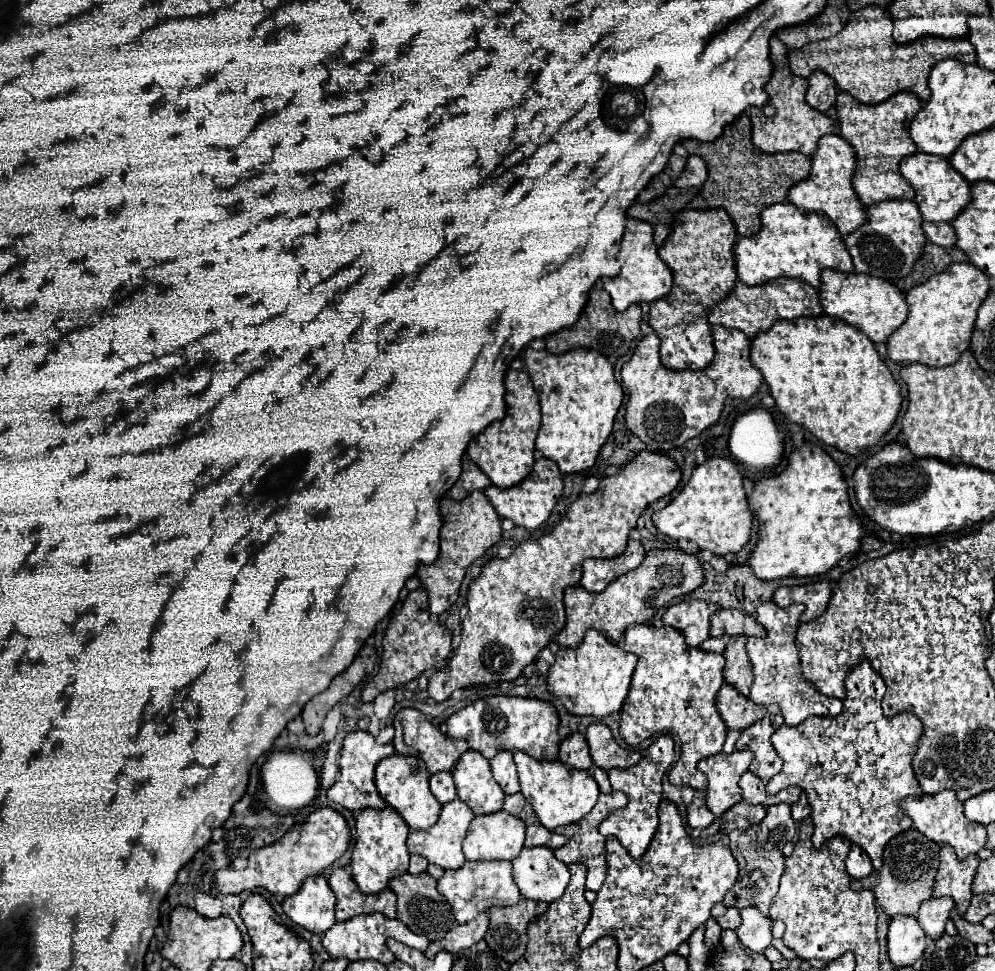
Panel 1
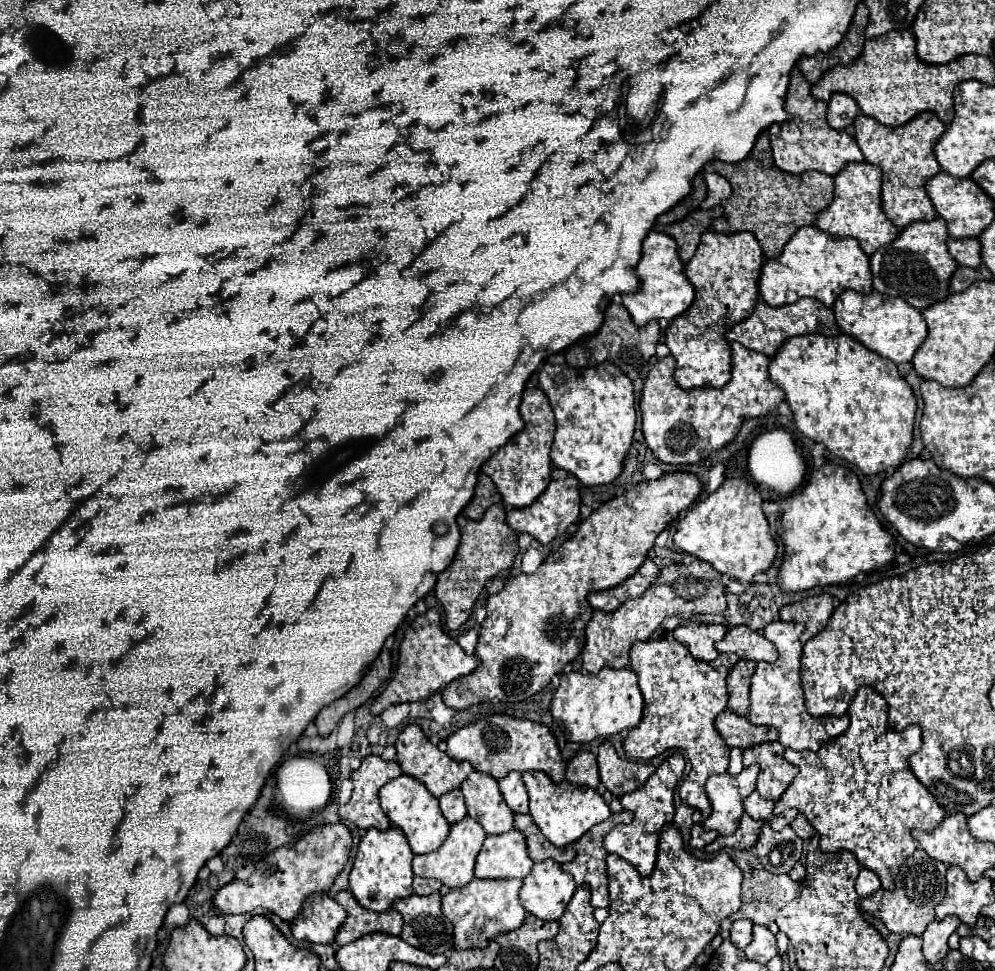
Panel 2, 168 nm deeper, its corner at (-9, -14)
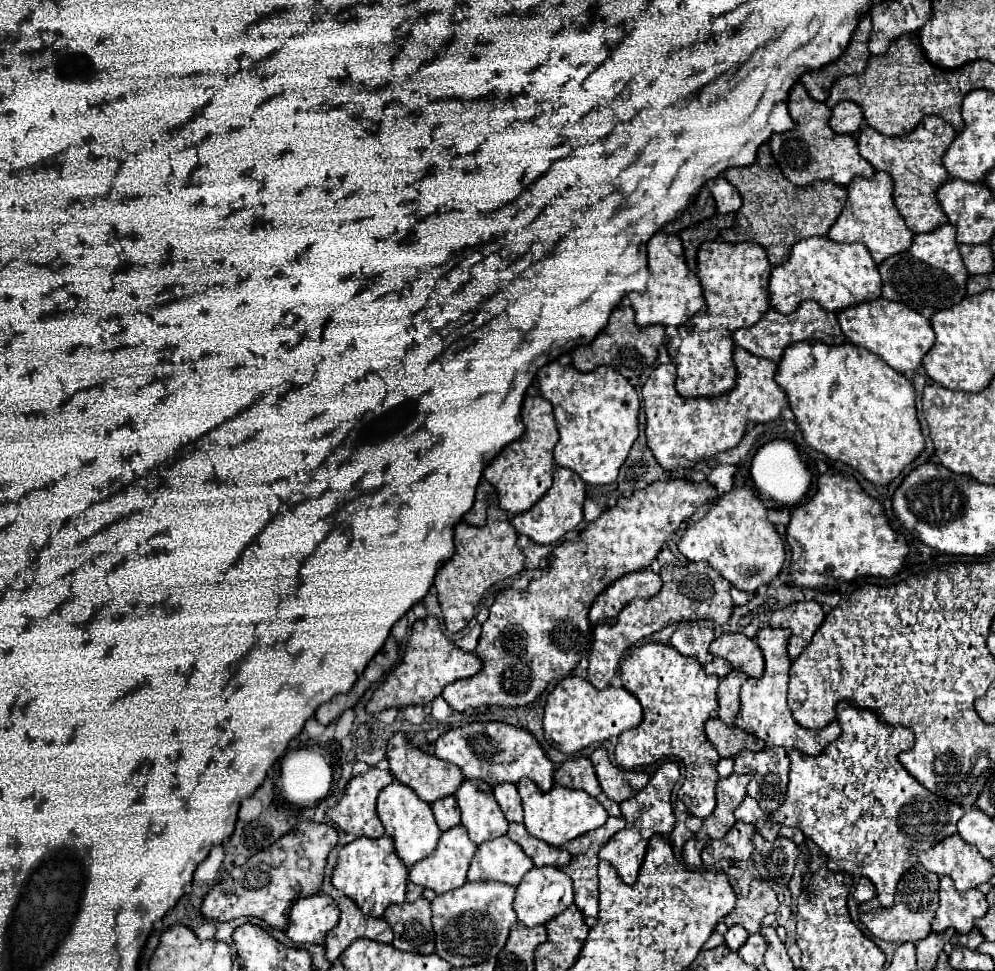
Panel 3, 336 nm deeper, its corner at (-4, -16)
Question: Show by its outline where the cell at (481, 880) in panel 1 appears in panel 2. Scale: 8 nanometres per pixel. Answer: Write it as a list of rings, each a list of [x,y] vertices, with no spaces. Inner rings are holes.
[[[471,880],[463,888],[453,888],[443,896],[441,910],[453,924],[455,950],[487,948],[499,934],[519,928],[525,920],[525,908],[519,902],[521,880]]]

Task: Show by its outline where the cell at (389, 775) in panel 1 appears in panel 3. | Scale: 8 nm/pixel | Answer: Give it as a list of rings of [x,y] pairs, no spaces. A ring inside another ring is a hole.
[[[394,780],[392,784],[388,784],[386,788],[382,788],[380,796],[378,796],[378,818],[380,822],[384,824],[384,830],[386,834],[394,840],[394,848],[396,848],[396,854],[402,858],[402,862],[410,868],[412,864],[428,858],[438,840],[440,840],[440,828],[434,820],[434,814],[432,814],[432,808],[428,802],[420,800],[412,788],[404,786],[402,782]]]

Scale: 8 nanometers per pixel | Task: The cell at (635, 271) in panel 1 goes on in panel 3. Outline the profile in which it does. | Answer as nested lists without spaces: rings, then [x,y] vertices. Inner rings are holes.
[[[656,232],[648,240],[648,270],[650,270],[650,280],[647,282],[646,291],[628,293],[632,308],[636,312],[638,326],[648,326],[648,324],[682,326],[692,314],[704,308],[704,296],[702,296],[700,282],[696,274],[686,268],[682,242],[676,234]]]

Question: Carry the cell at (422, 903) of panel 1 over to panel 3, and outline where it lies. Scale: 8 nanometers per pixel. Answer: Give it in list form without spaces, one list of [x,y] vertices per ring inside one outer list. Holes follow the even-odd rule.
[[[422,896],[416,902],[390,904],[384,920],[394,930],[392,946],[412,954],[434,952],[434,928],[430,920],[430,902]]]

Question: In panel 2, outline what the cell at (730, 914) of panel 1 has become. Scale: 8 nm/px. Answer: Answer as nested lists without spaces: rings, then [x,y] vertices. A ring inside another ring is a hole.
[[[735,920],[733,926],[731,926],[731,942],[737,946],[737,948],[745,948],[753,934],[751,934],[751,928],[753,928],[753,922],[751,920]]]

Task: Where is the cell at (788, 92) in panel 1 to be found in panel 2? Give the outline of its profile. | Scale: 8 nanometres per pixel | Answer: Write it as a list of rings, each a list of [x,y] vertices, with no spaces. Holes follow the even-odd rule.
[[[795,66],[791,72],[791,82],[789,82],[789,92],[787,92],[787,102],[785,102],[785,110],[791,116],[791,122],[801,130],[801,136],[797,142],[785,142],[781,138],[781,126],[775,124],[769,128],[769,140],[771,140],[771,148],[773,148],[773,158],[777,168],[781,168],[783,172],[789,174],[803,174],[807,170],[817,170],[823,174],[839,174],[849,162],[865,162],[857,142],[853,136],[849,136],[847,132],[839,132],[833,130],[827,124],[827,104],[821,100],[815,100],[811,94],[811,84],[803,78],[803,74],[799,72],[799,68]]]

